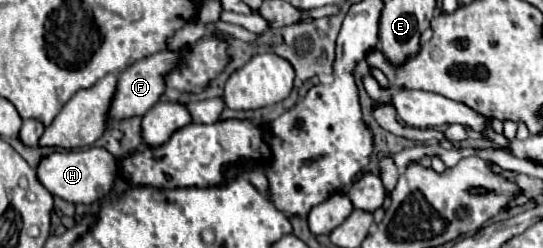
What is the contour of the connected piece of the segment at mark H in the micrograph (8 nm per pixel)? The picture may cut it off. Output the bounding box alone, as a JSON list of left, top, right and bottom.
[37,148,117,204]

